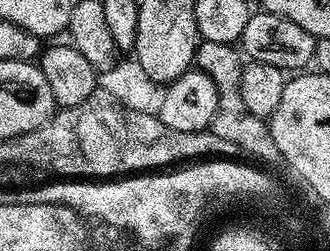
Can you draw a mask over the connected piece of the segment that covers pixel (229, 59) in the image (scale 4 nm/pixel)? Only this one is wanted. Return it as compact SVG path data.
M201 39L196 46L195 67L204 72L214 82L218 90L218 110L212 119L211 132L218 134L218 138L226 138L226 142L234 142L241 153L249 152L252 156L257 156L260 160L277 160L281 159L278 146L272 137L272 130L269 121L262 116L250 114L246 110L246 102L242 102L242 70L245 61L238 55L237 49L230 44L222 42L210 42Z

